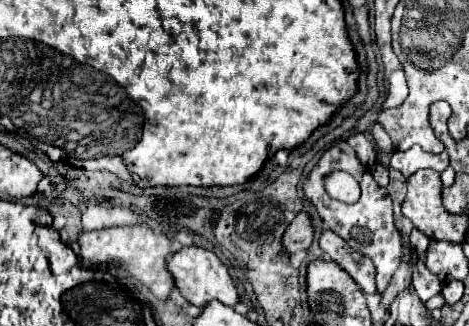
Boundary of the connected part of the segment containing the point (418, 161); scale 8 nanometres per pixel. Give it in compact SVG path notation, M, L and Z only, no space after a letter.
M411 147L409 151L395 151L391 155L391 165L389 167L397 169L405 177L409 177L421 167L435 167L435 171L441 173L447 167L447 163L449 163L447 153L433 155L433 153L425 153L421 147Z

